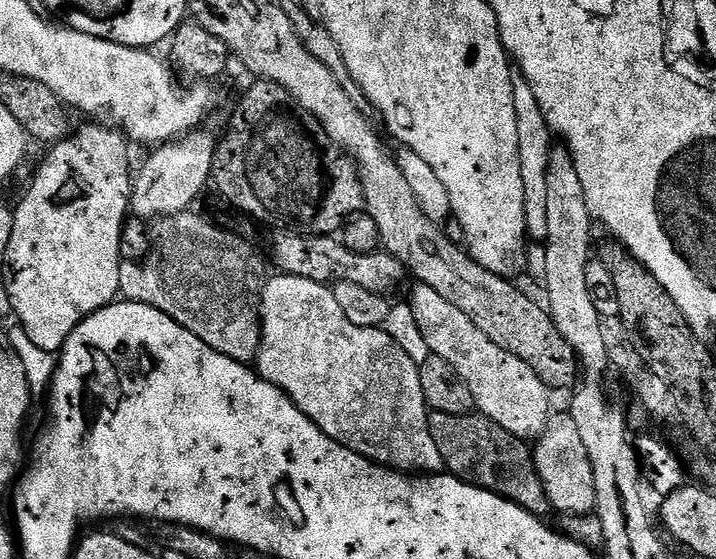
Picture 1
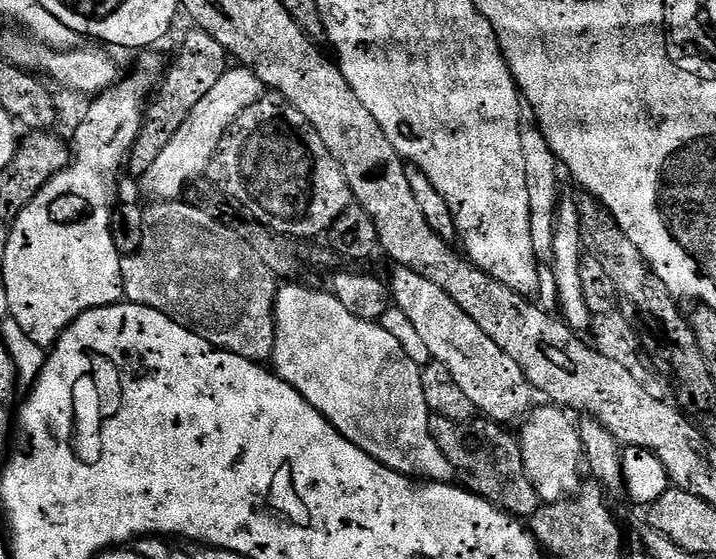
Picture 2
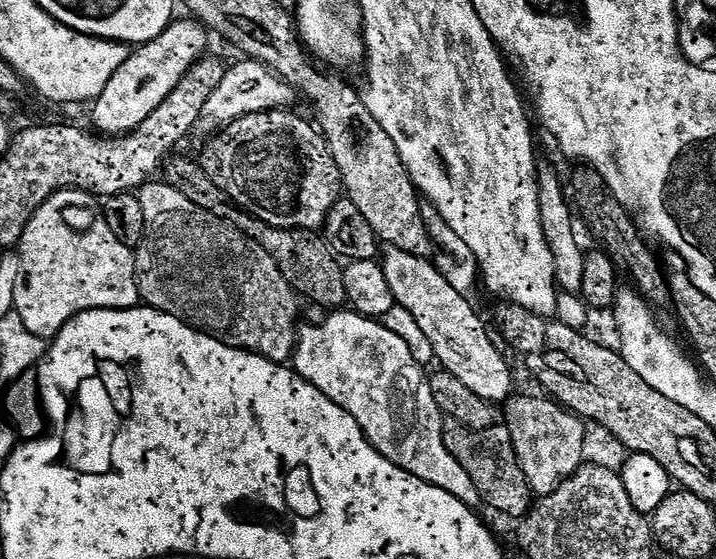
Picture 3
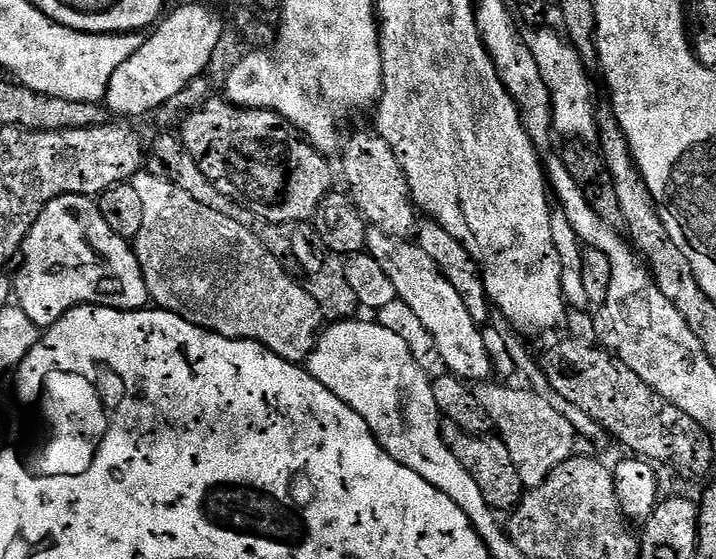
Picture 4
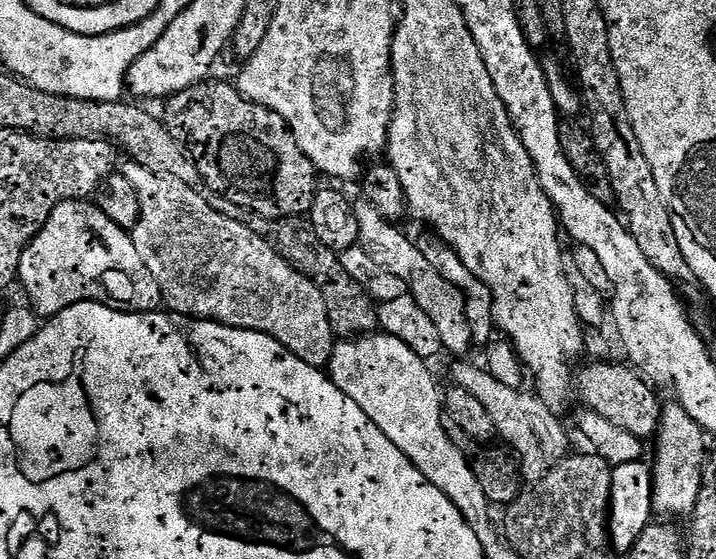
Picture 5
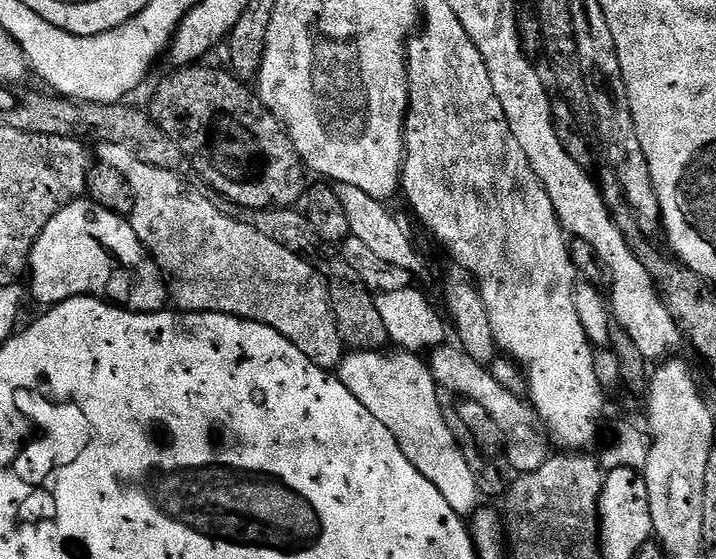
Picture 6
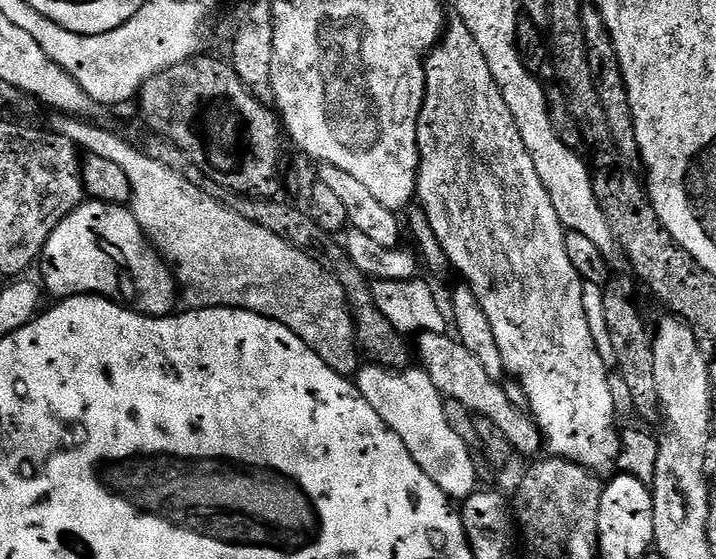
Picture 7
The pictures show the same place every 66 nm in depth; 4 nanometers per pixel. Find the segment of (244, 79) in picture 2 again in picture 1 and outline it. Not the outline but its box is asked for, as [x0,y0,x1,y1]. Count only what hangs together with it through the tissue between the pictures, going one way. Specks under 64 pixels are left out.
[130,134,217,222]

